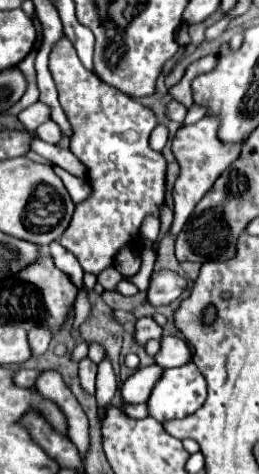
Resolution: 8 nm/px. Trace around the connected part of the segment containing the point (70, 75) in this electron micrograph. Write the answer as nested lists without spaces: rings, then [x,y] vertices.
[[[64,35],[53,45],[49,53],[49,71],[53,75],[53,81],[59,91],[59,103],[73,127],[71,135],[71,151],[73,155],[87,167],[87,179],[93,189],[93,193],[75,205],[73,219],[65,233],[61,235],[61,245],[67,247],[77,261],[81,263],[83,271],[91,271],[99,275],[105,267],[113,263],[113,257],[117,251],[131,243],[137,245],[139,241],[139,227],[143,223],[143,217],[149,213],[155,213],[157,207],[163,203],[165,195],[165,157],[149,147],[149,135],[157,125],[155,115],[127,97],[125,93],[113,89],[111,85],[103,83],[94,73],[85,69],[77,56],[73,44]]]

